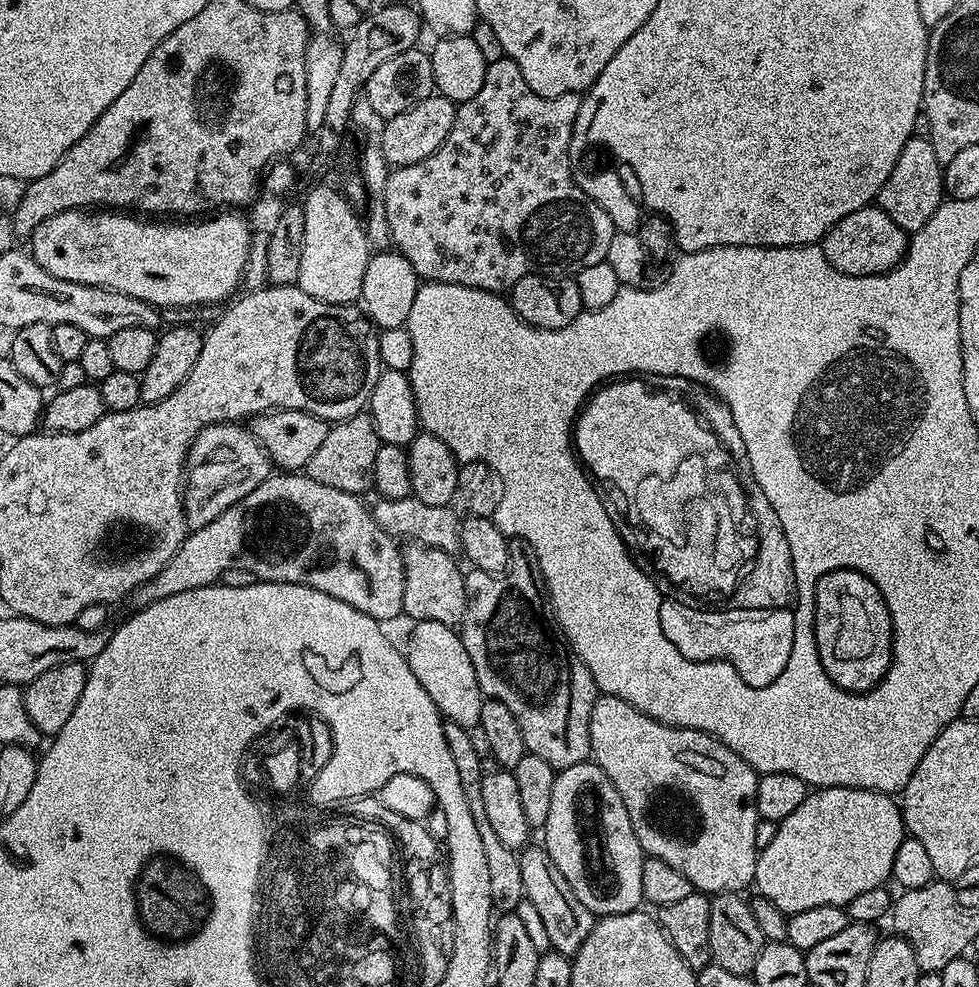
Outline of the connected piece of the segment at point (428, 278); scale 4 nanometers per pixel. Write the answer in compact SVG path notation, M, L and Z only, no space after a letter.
M505 58L505 59L502 59L502 60L499 60L499 61L498 61L498 62L494 62L494 63L493 63L493 64L489 64L489 66L488 66L488 69L487 69L487 70L486 70L486 82L482 82L482 90L478 90L478 94L474 94L474 98L470 98L470 99L469 99L469 100L467 100L467 101L466 101L466 103L464 103L464 104L462 104L462 105L459 105L459 107L457 107L457 110L456 110L456 121L455 121L455 122L454 122L454 126L453 126L453 127L452 127L452 129L451 129L451 130L450 130L450 134L449 134L449 135L448 135L448 137L447 137L447 138L446 138L446 142L442 142L442 146L441 146L441 147L440 147L440 149L439 149L439 150L438 150L438 151L436 151L436 152L435 152L435 153L434 153L434 154L430 154L430 158L422 158L422 162L414 162L414 163L413 163L413 164L407 164L407 165L406 165L406 166L402 166L402 167L401 167L401 168L397 168L397 167L393 167L393 168L392 168L392 169L391 169L391 171L392 171L392 173L390 173L390 174L389 174L389 176L388 176L388 173L387 173L387 175L385 175L385 176L384 176L384 177L383 177L383 182L384 182L384 190L383 190L383 193L382 193L382 203L383 203L383 205L384 205L384 217L385 217L385 218L386 218L386 222L387 222L387 223L388 223L388 235L389 235L389 237L390 237L390 240L391 240L391 243L392 243L392 244L393 244L393 245L394 245L394 248L395 248L395 251L398 251L398 252L400 252L400 253L401 253L401 254L403 254L403 256L404 256L404 257L406 257L406 258L407 258L407 259L408 259L408 261L409 261L409 262L410 262L410 266L414 266L414 270L415 270L415 271L416 271L416 274L417 274L417 276L419 276L419 277L420 277L420 279L421 279L421 281L424 281L424 282L431 282L431 283L434 283L434 284L457 284L457 285L458 285L458 286L466 286L466 287L467 287L467 288L477 288L477 289L478 289L478 290L482 290L482 291L483 291L483 292L494 292L494 293L497 293L497 294L504 294L504 293L507 293L507 292L508 292L508 291L509 291L509 290L510 290L510 289L512 289L512 287L513 287L513 286L515 286L515 285L516 285L516 283L518 283L518 282L519 282L519 281L520 281L520 280L521 280L521 279L522 279L522 278L526 278L526 277L527 277L527 276L535 276L535 275L537 275L537 274L575 274L575 273L577 273L577 272L579 272L579 271L580 271L580 269L581 269L581 268L585 268L585 267L586 267L586 266L594 266L594 265L595 265L595 264L597 264L597 263L598 263L598 262L602 262L602 261L603 261L603 260L606 260L606 250L610 250L610 238L614 238L614 234L615 234L615 233L616 233L616 231L617 231L617 230L616 230L616 227L615 227L615 226L613 226L613 224L612 224L612 223L611 223L611 222L610 222L610 218L609 218L609 217L608 217L608 215L607 215L607 214L606 214L606 210L602 210L602 209L601 209L601 208L599 208L599 207L598 207L598 205L596 205L596 203L594 203L594 201L593 201L593 200L592 200L592 199L590 199L590 197L589 197L589 196L588 196L588 195L586 195L586 194L585 194L585 192L584 192L584 191L583 191L583 190L582 190L582 189L580 189L580 188L579 188L579 186L577 186L577 185L576 185L576 177L575 177L575 176L573 176L573 174L572 174L572 167L571 167L571 166L570 166L570 158L569 158L569 157L568 157L568 151L569 151L569 150L570 150L570 138L571 138L571 137L572 137L572 131L573 131L573 130L574 130L574 122L575 122L575 121L576 121L576 119L577 119L577 118L578 118L578 110L579 110L579 109L580 109L580 101L581 101L581 97L580 97L580 96L579 96L579 95L577 95L577 93L575 93L575 92L567 92L567 93L566 93L566 94L562 94L562 95L561 95L561 96L560 96L560 97L558 97L558 99L557 99L557 100L555 100L555 99L554 99L554 98L542 98L542 94L534 94L534 90L530 90L530 86L526 86L526 78L522 78L522 70L518 70L518 66L517 66L517 65L516 65L516 64L515 64L515 63L514 63L514 62L513 62L513 61L512 61L512 60L509 60L509 59L507 59L507 58Z

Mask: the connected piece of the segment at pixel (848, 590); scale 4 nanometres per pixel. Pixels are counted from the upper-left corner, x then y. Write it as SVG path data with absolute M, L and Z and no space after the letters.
M852 569L828 572L814 585L815 644L827 676L842 689L867 693L892 663L893 626L889 607L867 573Z

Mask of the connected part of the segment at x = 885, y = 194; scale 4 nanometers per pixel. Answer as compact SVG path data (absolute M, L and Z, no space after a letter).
M913 135L912 139L906 142L906 146L902 146L902 154L898 154L898 162L894 162L890 178L886 178L875 199L878 207L890 218L894 218L894 222L905 234L922 230L922 226L930 222L934 210L938 210L938 206L946 198L944 170L938 162L938 154L934 154L931 139L921 136Z

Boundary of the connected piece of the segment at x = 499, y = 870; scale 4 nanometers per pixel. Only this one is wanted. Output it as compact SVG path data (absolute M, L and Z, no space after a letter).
M449 719L444 721L444 733L446 746L450 746L450 754L454 754L454 762L458 766L458 778L462 778L462 790L466 790L466 803L470 805L474 826L478 826L478 835L482 837L482 850L486 850L486 867L490 874L490 898L493 909L500 914L514 912L524 899L520 857L495 836L494 829L490 827L490 821L486 818L486 809L482 807L482 778L486 768L485 765L480 765L480 752L472 741L473 733Z

